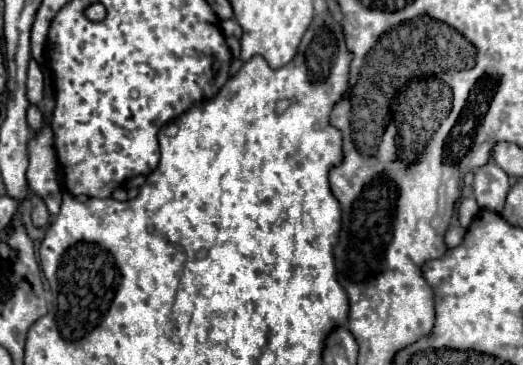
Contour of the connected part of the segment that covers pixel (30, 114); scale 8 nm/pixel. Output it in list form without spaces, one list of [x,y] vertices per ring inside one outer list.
[[[33,104],[29,106],[29,110],[27,110],[27,122],[29,122],[29,126],[31,126],[33,132],[37,132],[41,128],[41,124],[43,124],[43,112],[41,112],[39,106],[33,106]]]

